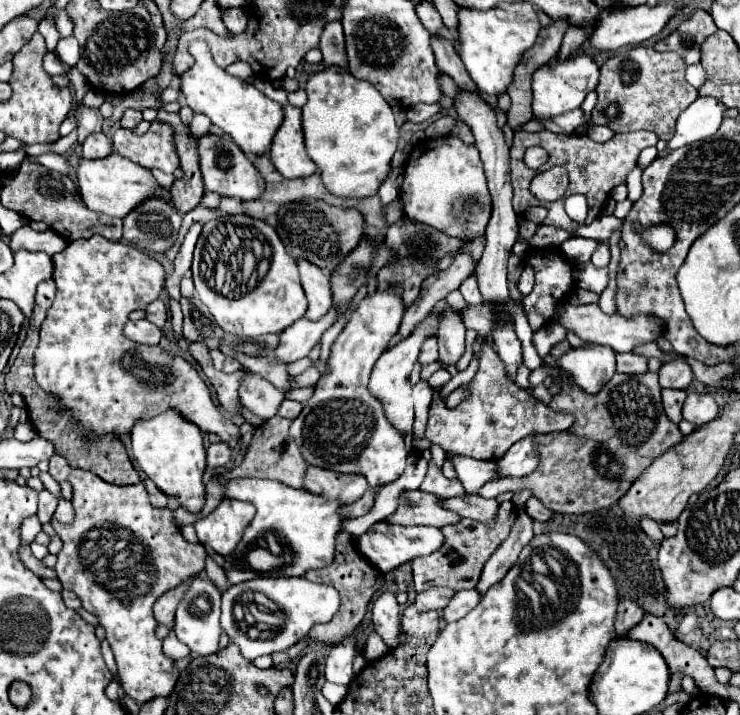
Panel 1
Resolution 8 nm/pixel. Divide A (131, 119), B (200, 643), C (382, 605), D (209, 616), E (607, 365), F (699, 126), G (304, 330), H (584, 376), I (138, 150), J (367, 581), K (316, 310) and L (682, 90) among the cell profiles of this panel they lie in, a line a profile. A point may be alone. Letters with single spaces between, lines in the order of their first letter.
A
B D
C
E H
F
G
I
J
K
L

